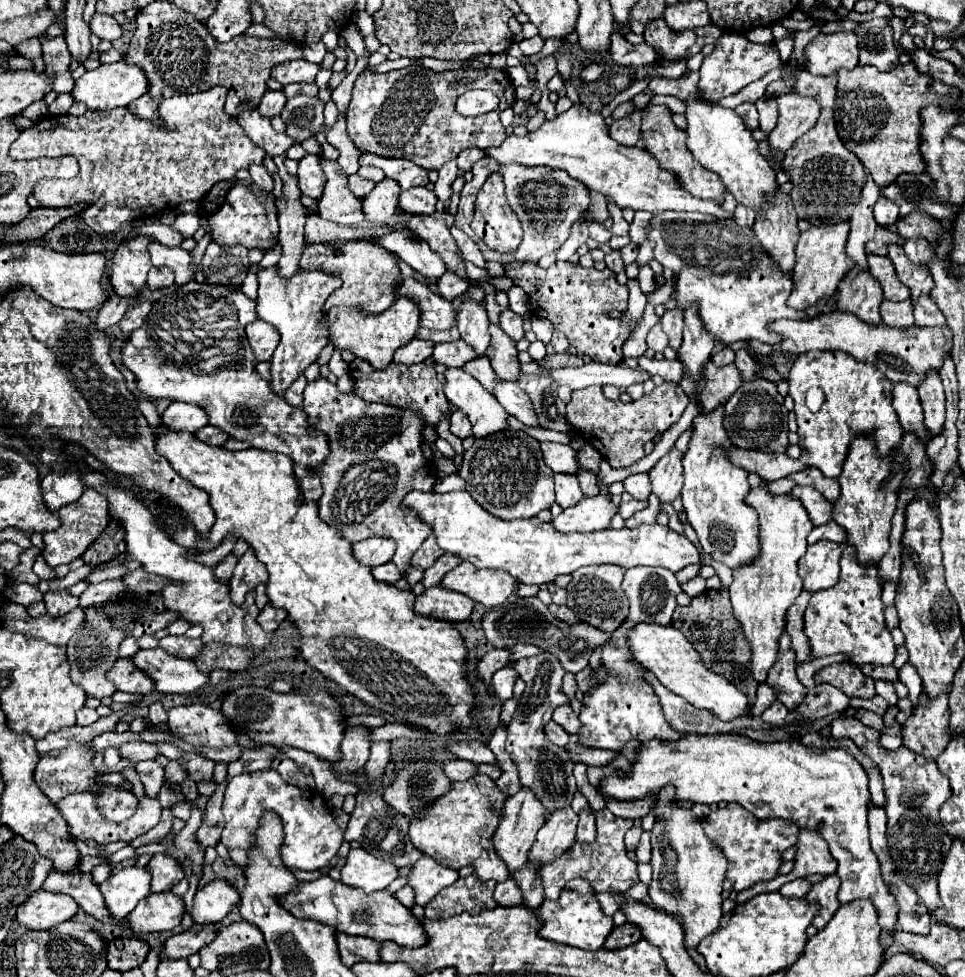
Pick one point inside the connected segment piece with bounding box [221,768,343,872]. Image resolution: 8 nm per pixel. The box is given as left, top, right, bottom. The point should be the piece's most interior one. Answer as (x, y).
(312, 837)

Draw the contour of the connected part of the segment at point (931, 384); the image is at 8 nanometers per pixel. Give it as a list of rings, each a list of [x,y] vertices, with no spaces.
[[[935,372],[927,374],[927,378],[919,386],[919,396],[925,410],[925,426],[931,436],[939,436],[945,424],[945,394],[943,384]]]

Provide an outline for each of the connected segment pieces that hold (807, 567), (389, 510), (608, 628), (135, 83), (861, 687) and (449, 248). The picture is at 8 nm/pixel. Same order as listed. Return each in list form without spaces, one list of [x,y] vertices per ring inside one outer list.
[[[819,540],[811,544],[805,556],[799,560],[799,576],[803,580],[803,588],[811,594],[817,590],[831,588],[839,582],[839,558],[843,546]]]
[[[323,376],[307,384],[303,392],[303,404],[305,404],[303,410],[309,416],[309,424],[325,432],[331,444],[331,456],[327,458],[327,464],[323,464],[319,472],[323,482],[323,496],[319,500],[319,516],[327,524],[339,528],[341,536],[349,542],[359,542],[370,537],[393,538],[397,542],[397,570],[403,574],[407,570],[407,564],[411,562],[411,556],[433,532],[431,526],[419,520],[419,516],[413,510],[401,506],[403,498],[411,490],[435,492],[433,486],[437,482],[437,472],[433,464],[429,466],[429,460],[423,456],[423,450],[421,450],[423,428],[425,428],[423,416],[409,408],[365,402],[353,392],[349,394],[341,392],[337,384],[331,384]]]
[[[613,564],[601,566],[583,566],[579,572],[573,572],[571,582],[567,586],[567,606],[575,612],[581,622],[591,624],[603,632],[615,632],[629,616],[629,600],[621,588],[625,568]]]
[[[119,60],[113,64],[101,64],[99,68],[85,72],[75,82],[73,98],[77,102],[85,102],[89,110],[113,110],[119,106],[127,106],[129,102],[143,96],[147,90],[149,90],[149,80],[147,80],[145,72],[135,64],[127,64],[125,60]]]
[[[833,664],[815,674],[815,682],[827,682],[835,688],[839,688],[843,694],[849,698],[873,698],[875,696],[875,686],[869,676],[865,676],[859,668],[853,664]]]
[[[411,216],[407,226],[413,230],[415,236],[423,238],[429,244],[429,248],[445,260],[447,270],[459,272],[461,276],[465,274],[459,248],[441,216]]]

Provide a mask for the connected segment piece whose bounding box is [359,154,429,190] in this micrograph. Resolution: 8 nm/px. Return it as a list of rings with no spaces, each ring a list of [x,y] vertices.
[[[361,154],[361,166],[377,166],[381,168],[389,178],[397,180],[403,190],[409,190],[413,186],[427,186],[429,184],[429,172],[425,168],[419,168],[417,164],[411,164],[409,160],[387,160],[381,156]]]

